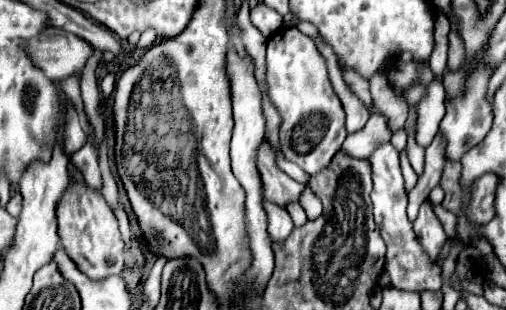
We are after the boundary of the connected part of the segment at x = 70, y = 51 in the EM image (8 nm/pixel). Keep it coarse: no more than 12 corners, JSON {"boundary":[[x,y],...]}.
{"boundary":[[48,27],[32,39],[34,63],[56,83],[80,75],[96,51]]}

